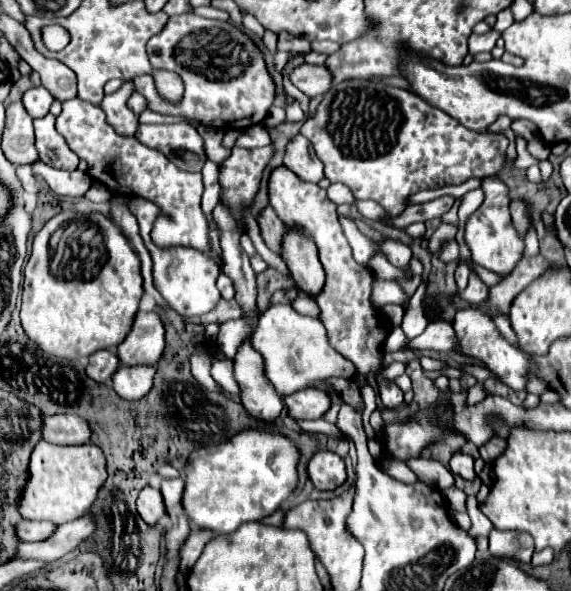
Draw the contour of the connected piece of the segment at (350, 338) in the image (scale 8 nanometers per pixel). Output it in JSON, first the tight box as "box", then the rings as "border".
{"box":[269,166,389,378],"border":[[[285,166],[273,170],[269,178],[269,200],[281,222],[293,230],[301,228],[305,234],[313,238],[319,250],[319,260],[325,268],[327,282],[323,294],[319,294],[317,298],[317,304],[321,308],[321,320],[327,326],[331,346],[335,346],[335,350],[339,350],[345,358],[351,358],[361,376],[367,378],[367,374],[371,372],[377,374],[383,366],[385,340],[389,336],[389,328],[385,324],[375,326],[377,306],[371,300],[373,272],[367,266],[355,262],[353,250],[339,224],[337,206],[327,198],[327,192],[323,188],[299,180]]]}

